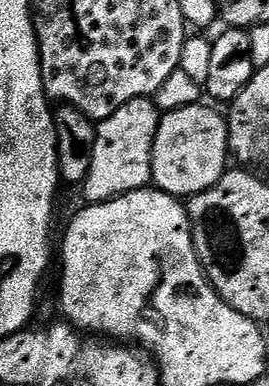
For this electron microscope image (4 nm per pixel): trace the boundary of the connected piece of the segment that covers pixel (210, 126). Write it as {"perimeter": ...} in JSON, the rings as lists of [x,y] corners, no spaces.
{"perimeter":[[[197,104],[169,110],[161,117],[152,145],[152,182],[167,194],[200,194],[224,175],[229,165],[228,124],[223,113],[211,105]]]}

